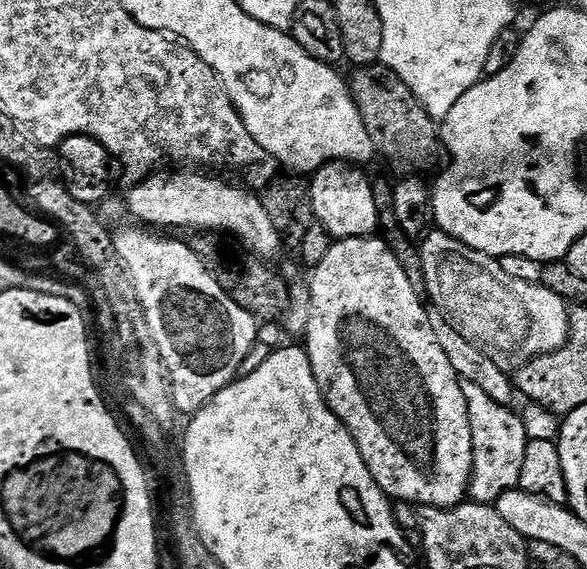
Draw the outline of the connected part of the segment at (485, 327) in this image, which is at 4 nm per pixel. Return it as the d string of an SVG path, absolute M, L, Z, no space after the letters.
M438 229L430 230L420 244L420 250L423 261L423 273L425 275L426 291L429 301L433 301L432 306L442 312L449 325L452 325L461 337L465 338L475 349L479 349L481 353L488 357L489 361L493 361L495 365L502 371L514 373L522 368L529 361L536 359L537 356L548 355L555 352L557 349L567 343L567 339L571 332L570 308L563 298L559 297L551 290L547 290L542 284L531 283L522 280L514 280L509 273L502 269L499 259L496 256L491 256L481 253L479 250L474 250L472 247L465 246L463 242L457 241L454 237Z

